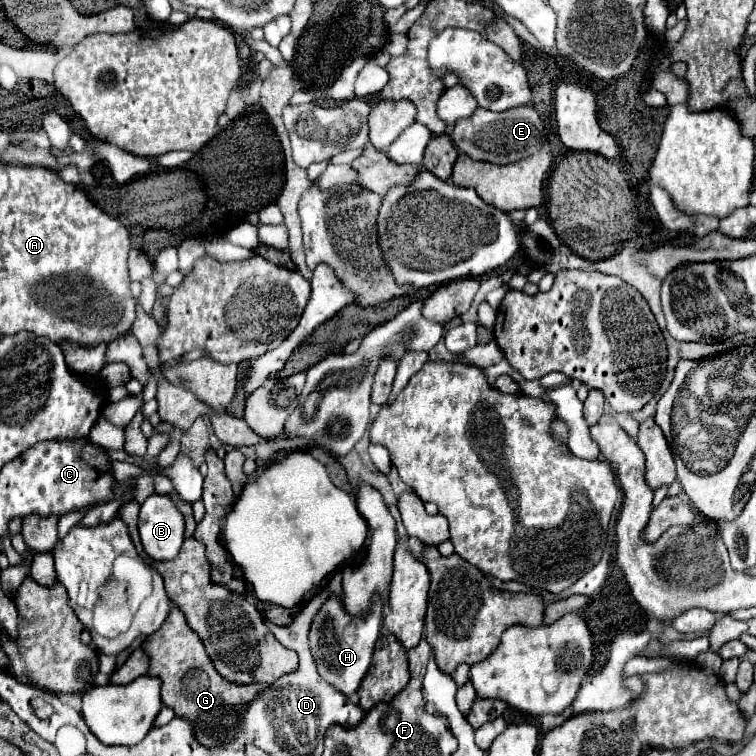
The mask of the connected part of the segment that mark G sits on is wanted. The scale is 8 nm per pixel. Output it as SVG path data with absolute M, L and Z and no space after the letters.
M173 609L165 623L161 625L155 635L149 635L143 643L151 659L149 675L161 679L161 697L163 705L171 707L177 717L187 719L193 725L195 737L203 747L217 747L233 739L231 727L237 723L239 713L257 699L257 695L267 689L267 685L253 683L253 685L237 685L221 677L213 661L209 659L203 641L199 635L187 625L183 611Z

